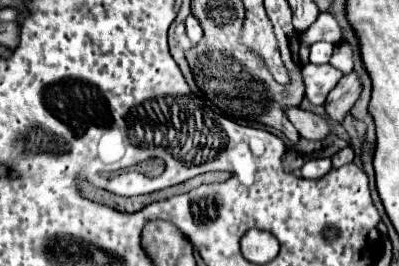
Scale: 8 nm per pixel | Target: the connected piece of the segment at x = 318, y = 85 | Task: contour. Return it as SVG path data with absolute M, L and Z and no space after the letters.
M307 63L303 65L303 79L305 79L305 97L313 103L313 105L323 105L329 91L339 83L341 79L341 71L335 69L333 65L313 65Z

